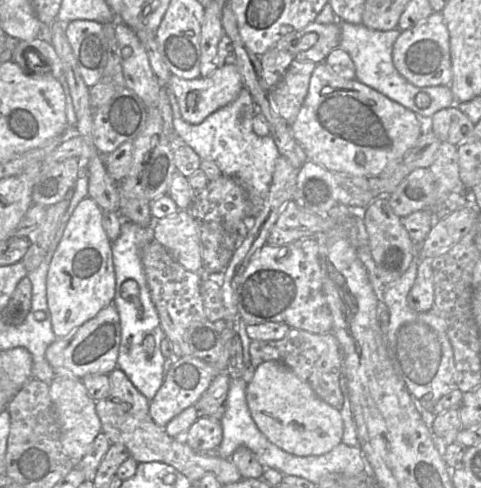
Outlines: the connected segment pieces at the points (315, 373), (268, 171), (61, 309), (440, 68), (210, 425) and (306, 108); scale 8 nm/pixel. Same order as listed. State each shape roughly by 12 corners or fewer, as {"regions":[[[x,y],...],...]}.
{"regions":[[[290,329],[249,345],[251,366],[277,361],[337,410],[342,355],[333,333]],[[235,100],[173,129],[202,161],[239,183],[254,217],[280,154]],[[104,212],[70,215],[46,280],[62,338],[112,305],[116,280]],[[441,13],[402,30],[398,73],[416,87],[449,85],[449,33]],[[200,417],[182,438],[194,451],[214,452],[221,420]],[[317,64],[291,125],[307,161],[379,175],[422,119]]]}

